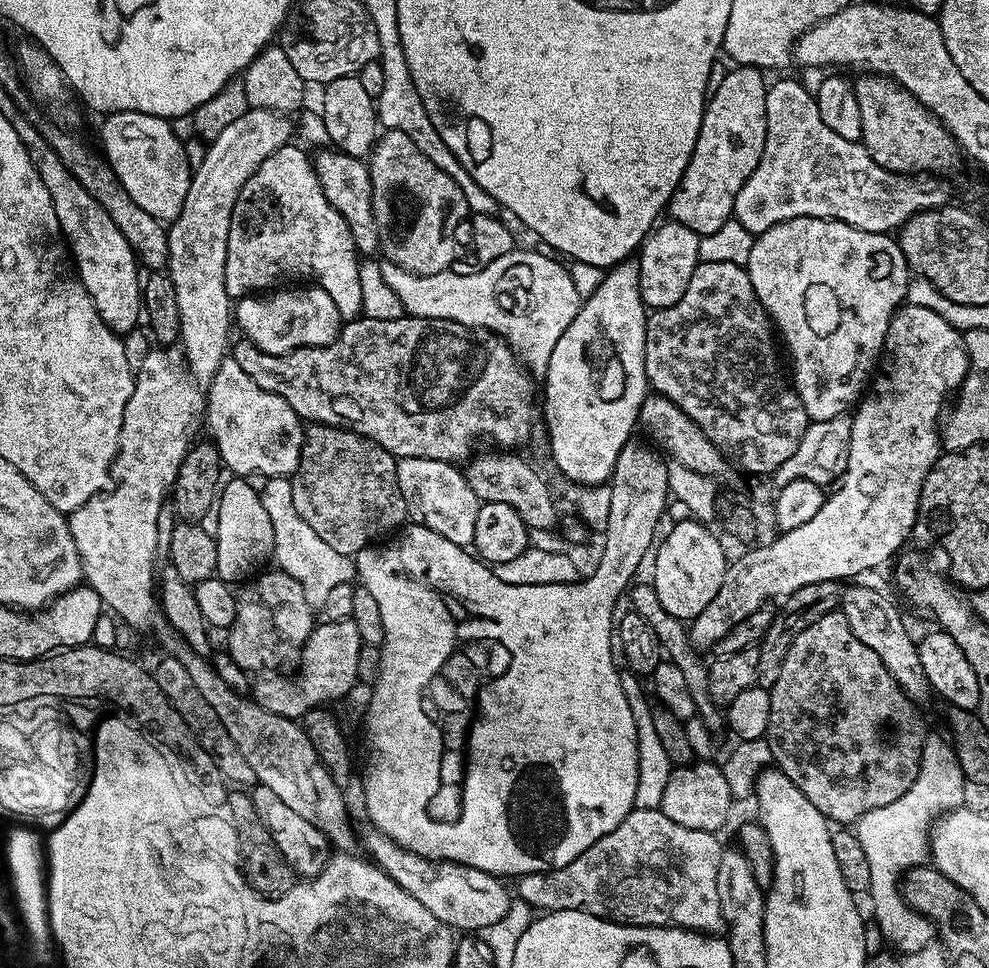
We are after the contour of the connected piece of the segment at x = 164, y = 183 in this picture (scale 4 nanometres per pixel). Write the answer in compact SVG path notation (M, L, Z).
M114 112L103 117L104 125L100 128L100 144L104 147L103 159L112 173L115 174L126 195L129 196L146 214L150 214L159 222L175 220L182 210L182 202L186 202L186 194L190 190L190 182L194 171L188 165L188 156L184 153L184 144L176 137L169 121L162 116L147 116L141 112Z

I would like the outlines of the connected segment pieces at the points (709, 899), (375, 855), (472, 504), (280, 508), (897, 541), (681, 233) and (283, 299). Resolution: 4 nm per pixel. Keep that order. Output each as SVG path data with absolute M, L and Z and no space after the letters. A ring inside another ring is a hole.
M635 807L630 814L626 814L626 818L622 818L622 822L618 822L618 826L614 826L614 830L610 830L610 834L598 838L598 842L594 842L594 846L590 846L590 850L578 854L578 858L574 858L574 862L570 862L553 872L535 872L529 876L519 877L519 899L530 905L533 910L539 910L541 913L578 910L579 912L589 912L603 920L612 920L615 924L633 924L636 928L666 928L671 926L687 928L693 932L705 934L720 934L725 931L722 906L718 902L718 870L722 844L719 844L716 839L717 837L711 832L690 830L686 826L678 826L678 822L670 822L670 818L666 818L666 814L661 812L659 808Z
M369 829L368 832L364 846L369 859L391 880L398 882L406 894L418 898L418 902L422 902L422 906L426 906L434 918L457 933L483 933L485 928L494 926L494 922L498 922L514 902L513 897L508 897L508 888L504 885L507 883L501 877L451 860L440 862L437 859L426 859L398 846L392 838L376 829Z
M430 458L397 459L396 473L402 498L406 498L408 515L415 523L424 524L434 534L450 538L450 542L465 546L472 544L478 526L478 510L482 501L468 484L467 475L455 463Z
M274 476L263 481L262 495L266 514L270 514L270 526L274 526L274 560L279 571L290 574L298 581L306 594L306 602L313 609L323 609L330 590L338 583L353 583L357 579L356 561L346 554L338 554L324 539L314 534L311 526L302 522L302 514L294 510L294 498L292 497L293 481L287 476Z
M909 303L897 308L884 339L884 351L878 371L866 395L855 405L850 416L852 429L848 465L842 479L835 485L836 493L833 496L831 493L825 499L822 510L818 510L818 514L814 514L810 522L777 535L777 540L766 548L756 546L745 551L748 552L745 556L740 556L737 560L735 557L729 563L718 594L714 594L710 606L706 606L706 610L702 610L702 614L698 614L690 622L693 648L712 650L720 639L730 634L734 626L750 619L759 608L772 602L768 600L787 598L812 583L844 579L847 581L849 578L859 577L856 576L859 572L868 572L871 568L886 563L888 559L889 563L905 547L904 539L912 536L912 528L916 524L918 502L922 486L926 482L926 474L930 474L942 455L940 427L942 413L945 411L944 399L951 388L953 391L963 384L968 377L969 367L968 349L964 346L961 333L950 322L946 322L942 314L926 310L926 306Z
M675 222L657 223L655 229L648 233L638 249L640 262L640 296L644 299L645 309L655 310L674 306L682 294L686 294L686 286L690 286L690 278L699 258L699 242L701 237L694 230Z
M290 286L265 294L241 297L234 306L234 322L249 343L278 354L298 348L328 345L328 300L330 294L315 286Z

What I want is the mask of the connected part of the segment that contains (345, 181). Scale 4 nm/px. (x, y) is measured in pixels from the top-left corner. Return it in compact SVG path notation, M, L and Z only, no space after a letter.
M327 150L314 156L316 177L326 194L326 198L346 218L350 232L356 240L356 251L361 257L372 258L381 251L380 231L374 218L374 202L372 201L372 179L367 163L361 157L348 156L339 150Z

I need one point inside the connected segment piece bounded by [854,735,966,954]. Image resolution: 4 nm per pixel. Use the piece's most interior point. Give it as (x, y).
(896, 837)

